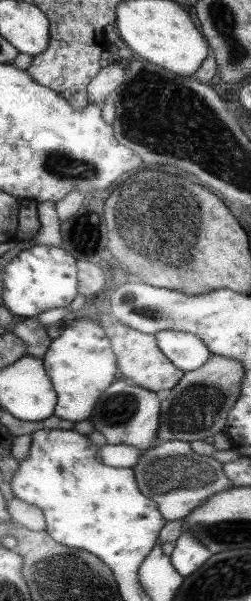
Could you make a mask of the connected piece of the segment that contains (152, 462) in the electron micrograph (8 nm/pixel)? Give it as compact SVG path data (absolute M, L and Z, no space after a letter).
M165 441L145 450L131 470L141 494L157 504L161 519L167 522L183 519L191 509L196 509L201 501L205 501L207 496L232 487L217 460L194 453L189 442L185 441Z

